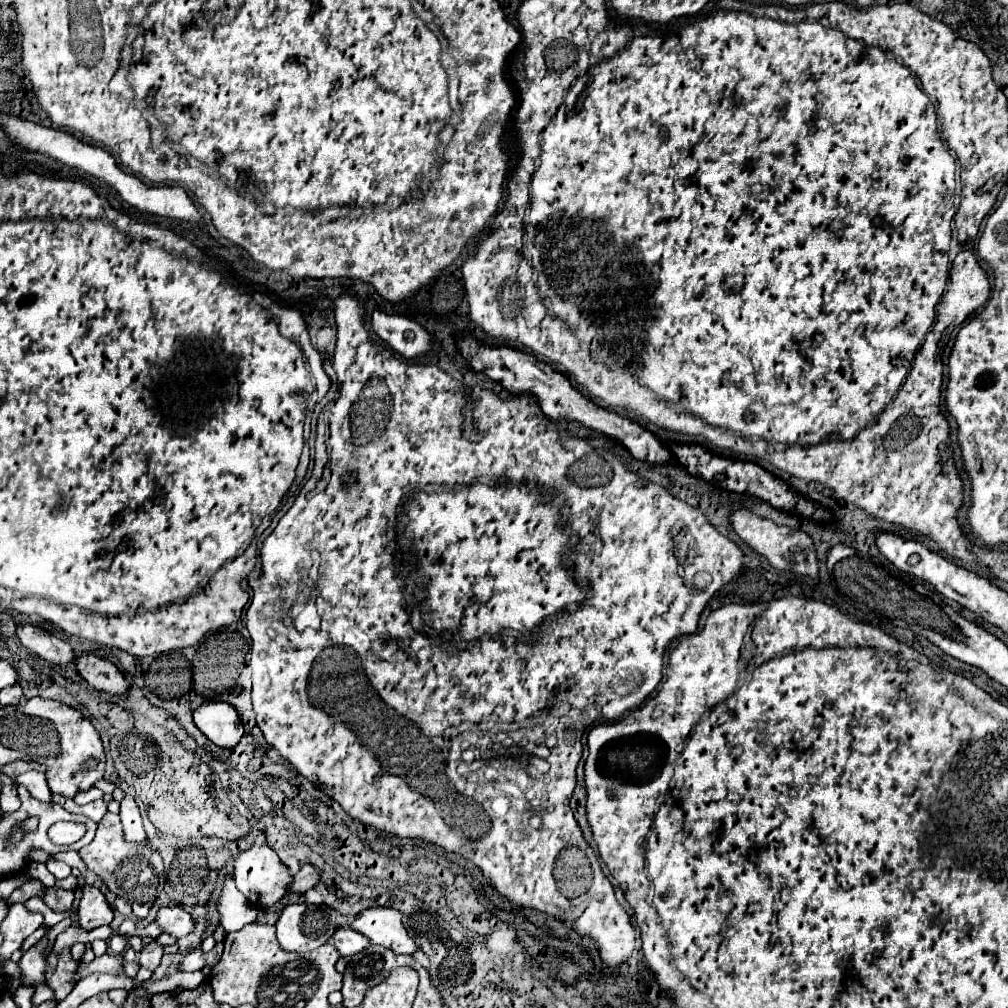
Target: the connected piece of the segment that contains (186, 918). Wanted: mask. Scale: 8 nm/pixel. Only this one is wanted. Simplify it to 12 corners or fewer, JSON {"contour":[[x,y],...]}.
{"contour":[[163,907],[155,919],[165,933],[185,937],[195,919],[181,907]]}

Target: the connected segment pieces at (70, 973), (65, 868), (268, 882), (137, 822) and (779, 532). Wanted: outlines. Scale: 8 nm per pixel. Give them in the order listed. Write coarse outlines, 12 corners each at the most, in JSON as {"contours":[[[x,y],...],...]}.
{"contours":[[[69,949],[57,955],[55,967],[45,965],[45,983],[55,1001],[71,993],[79,961]],[[57,859],[47,861],[45,867],[57,879],[71,875],[71,867]],[[269,845],[235,855],[249,903],[275,905],[293,875]],[[123,795],[119,815],[127,841],[147,841],[139,807]],[[733,509],[733,531],[779,571],[815,577],[807,533],[749,509]]]}

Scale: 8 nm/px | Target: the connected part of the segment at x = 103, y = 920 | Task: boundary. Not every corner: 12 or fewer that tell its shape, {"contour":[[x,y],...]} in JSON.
{"contour":[[83,885],[79,925],[85,931],[109,925],[113,909],[105,895]]}

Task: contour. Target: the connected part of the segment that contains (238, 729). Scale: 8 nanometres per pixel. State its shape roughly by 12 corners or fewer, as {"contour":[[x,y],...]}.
{"contour":[[203,703],[193,721],[209,741],[231,749],[243,737],[233,705]]}

